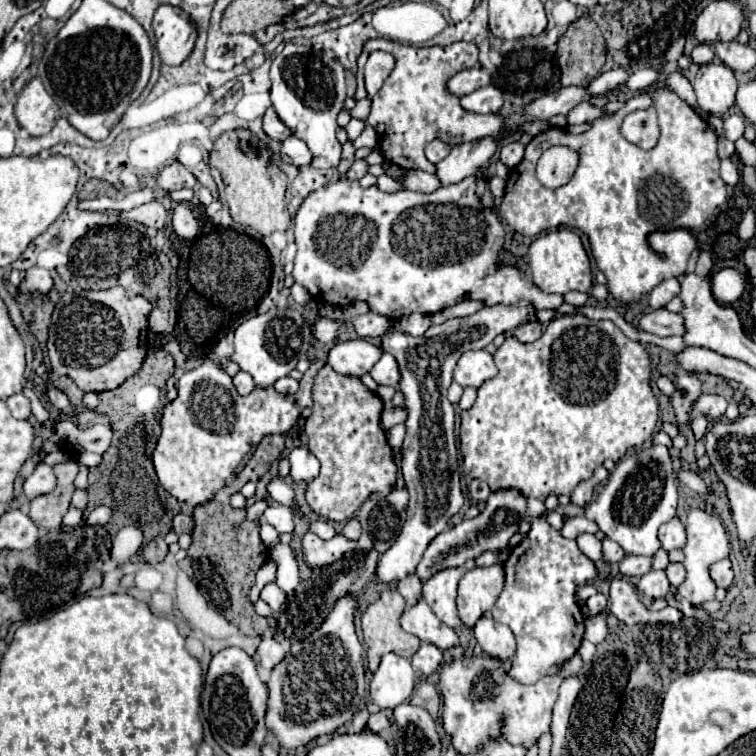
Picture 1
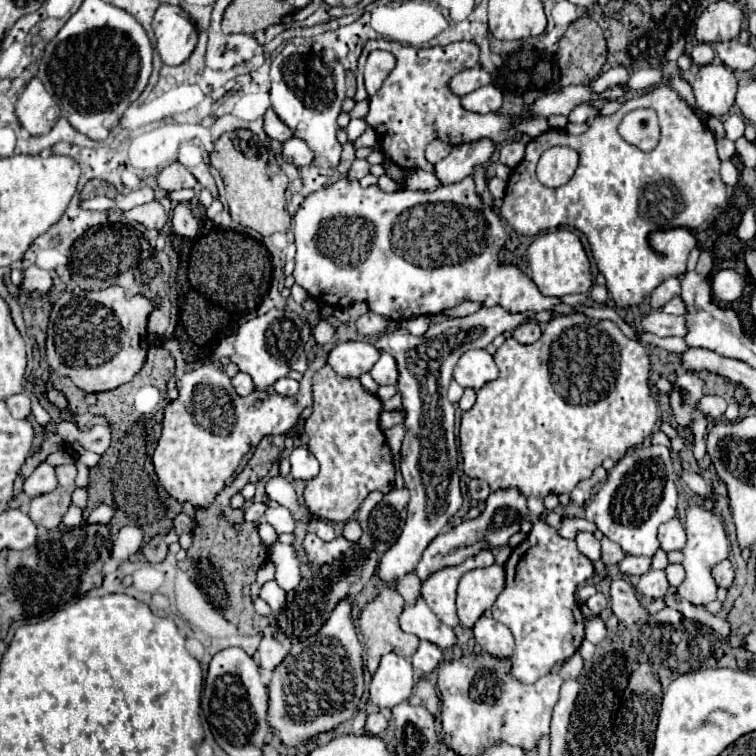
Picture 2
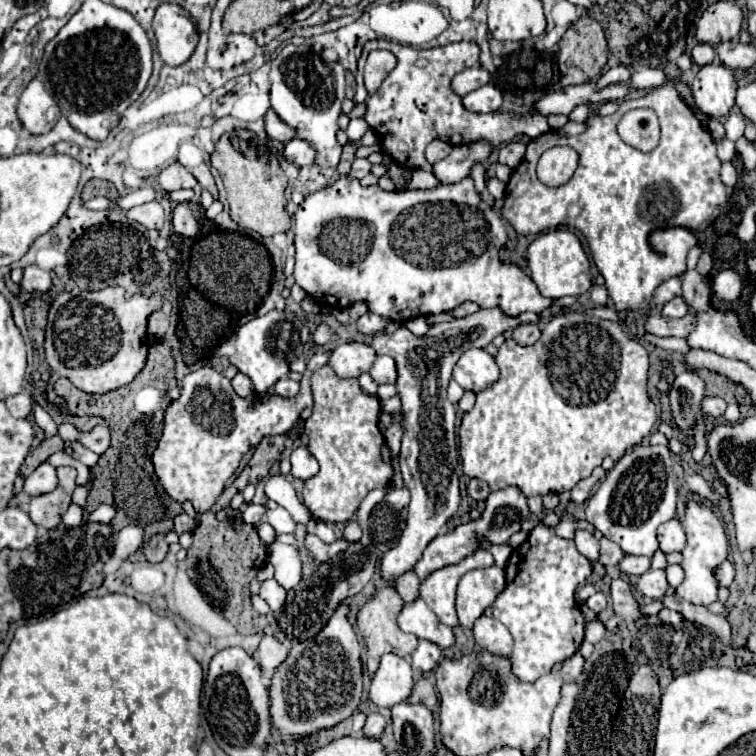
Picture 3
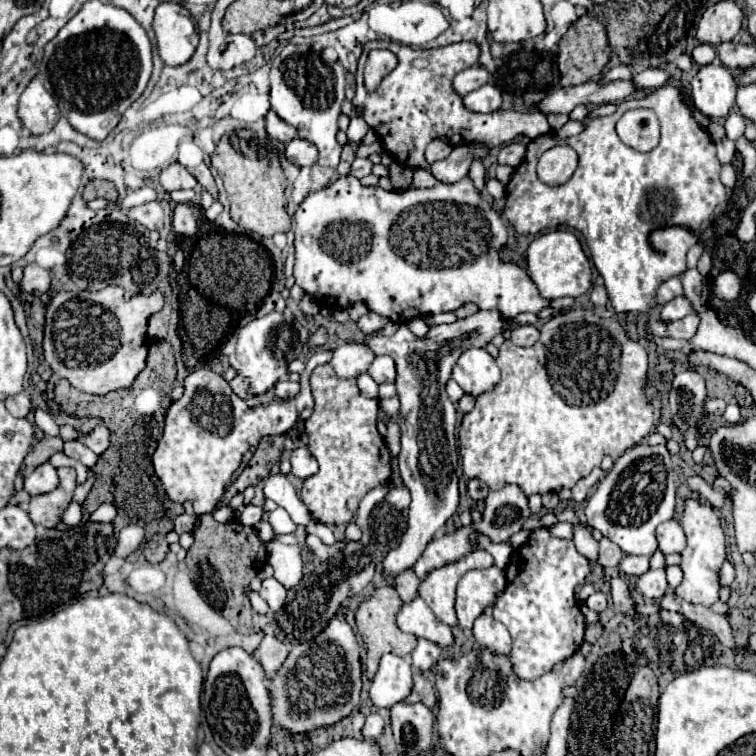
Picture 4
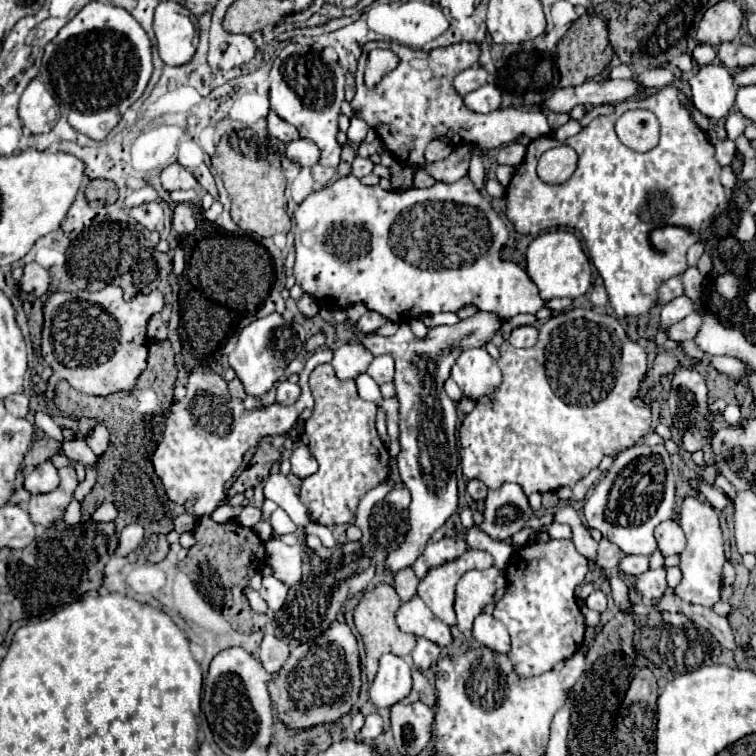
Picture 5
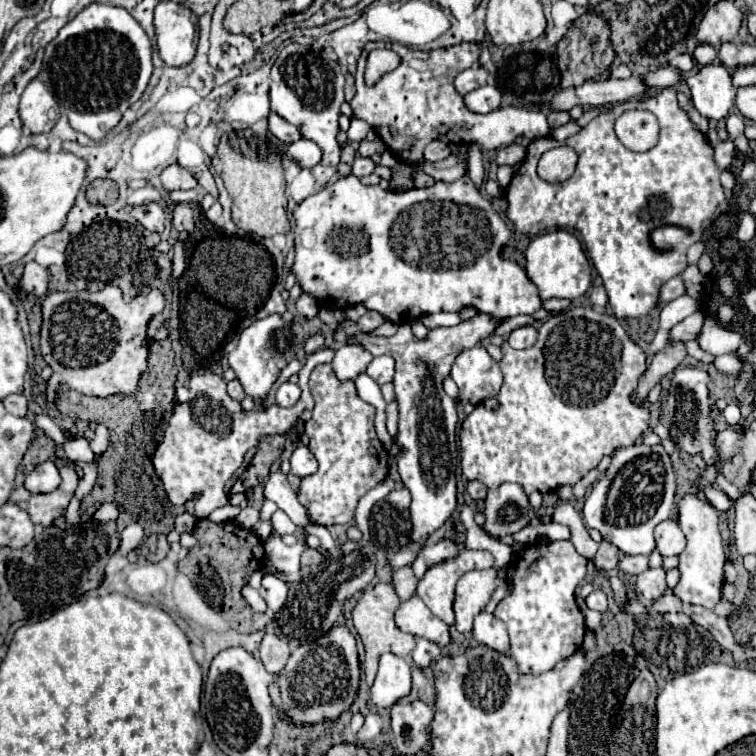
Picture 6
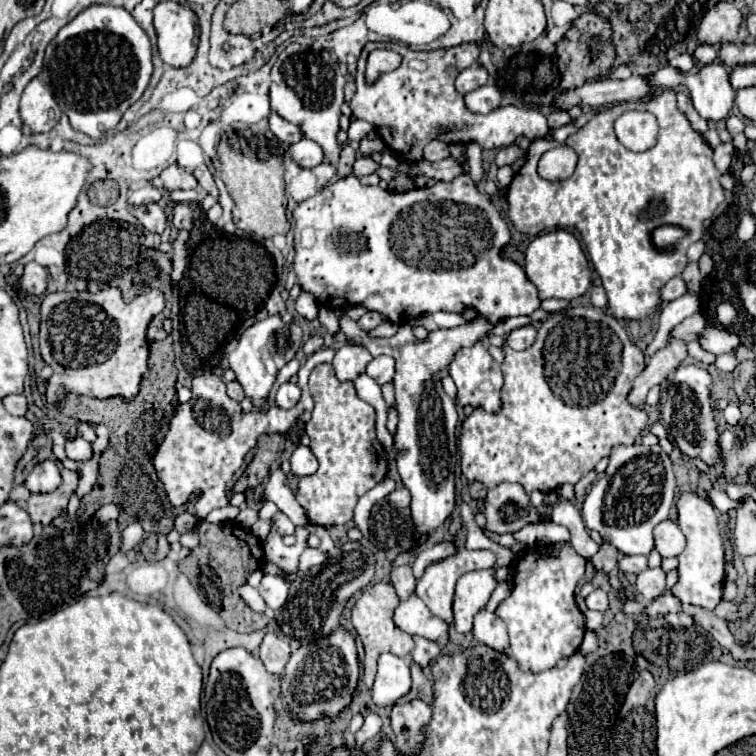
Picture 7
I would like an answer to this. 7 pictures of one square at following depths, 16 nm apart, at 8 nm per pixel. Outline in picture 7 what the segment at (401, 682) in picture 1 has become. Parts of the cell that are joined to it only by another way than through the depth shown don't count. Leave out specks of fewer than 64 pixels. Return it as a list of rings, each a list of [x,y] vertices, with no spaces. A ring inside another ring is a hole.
[[[382,654],[372,686],[372,700],[378,706],[394,706],[410,690],[410,668],[404,658]]]

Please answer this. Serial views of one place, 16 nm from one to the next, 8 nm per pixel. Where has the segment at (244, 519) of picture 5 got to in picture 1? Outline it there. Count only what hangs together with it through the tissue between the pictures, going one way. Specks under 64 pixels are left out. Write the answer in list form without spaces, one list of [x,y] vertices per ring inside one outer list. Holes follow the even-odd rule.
[[[260,500],[260,502],[254,502],[254,504],[248,504],[248,506],[246,506],[246,518],[256,522],[256,520],[262,518],[262,514],[264,514],[266,508],[268,508],[268,502],[266,502],[266,500]]]

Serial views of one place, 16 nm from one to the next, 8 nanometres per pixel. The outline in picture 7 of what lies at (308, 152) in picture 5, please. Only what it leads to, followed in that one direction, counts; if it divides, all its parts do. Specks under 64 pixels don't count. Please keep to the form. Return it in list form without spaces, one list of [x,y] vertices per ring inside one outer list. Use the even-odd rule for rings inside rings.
[[[302,138],[300,142],[292,144],[290,146],[290,156],[302,168],[314,168],[314,166],[324,162],[324,150],[314,140],[308,140],[308,138]]]

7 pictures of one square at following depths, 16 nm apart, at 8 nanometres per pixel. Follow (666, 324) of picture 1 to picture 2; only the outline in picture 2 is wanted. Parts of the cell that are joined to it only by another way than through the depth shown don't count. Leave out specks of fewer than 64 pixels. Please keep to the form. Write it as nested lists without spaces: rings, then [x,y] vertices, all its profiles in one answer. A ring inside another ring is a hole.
[[[656,310],[656,312],[650,312],[648,316],[644,316],[642,326],[646,332],[656,334],[656,336],[680,336],[680,338],[684,338],[688,334],[688,318],[684,318],[684,316],[674,318],[674,316],[664,314],[662,310]]]

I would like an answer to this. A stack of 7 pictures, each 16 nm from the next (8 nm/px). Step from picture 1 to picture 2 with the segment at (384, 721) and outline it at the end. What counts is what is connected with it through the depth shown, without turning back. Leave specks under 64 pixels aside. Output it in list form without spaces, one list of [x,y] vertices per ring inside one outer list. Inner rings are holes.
[[[370,714],[366,720],[366,726],[364,726],[364,732],[372,732],[372,736],[382,736],[386,726],[388,726],[388,722],[382,714]]]

